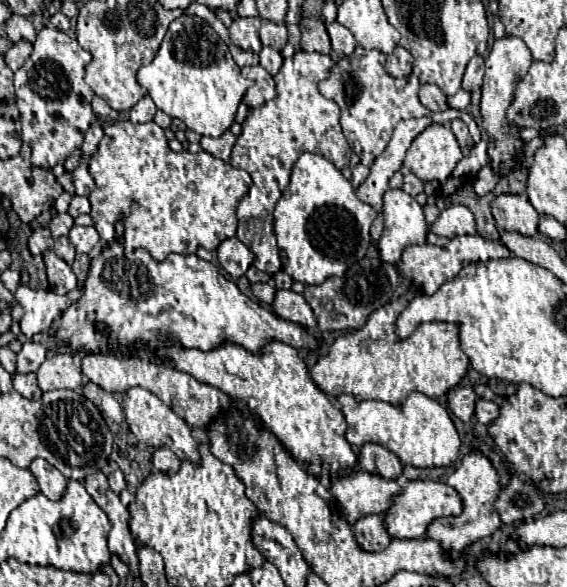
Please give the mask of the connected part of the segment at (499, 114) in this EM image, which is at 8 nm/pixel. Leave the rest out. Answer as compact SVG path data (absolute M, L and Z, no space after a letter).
M500 38L492 44L492 50L486 58L486 74L482 84L482 100L480 100L480 112L482 112L482 124L480 128L488 134L488 166L498 172L500 178L508 176L512 170L522 166L522 150L526 142L520 138L520 128L516 124L510 124L506 118L506 110L514 100L514 90L518 80L522 80L532 64L532 54L526 48L526 44L520 38Z

